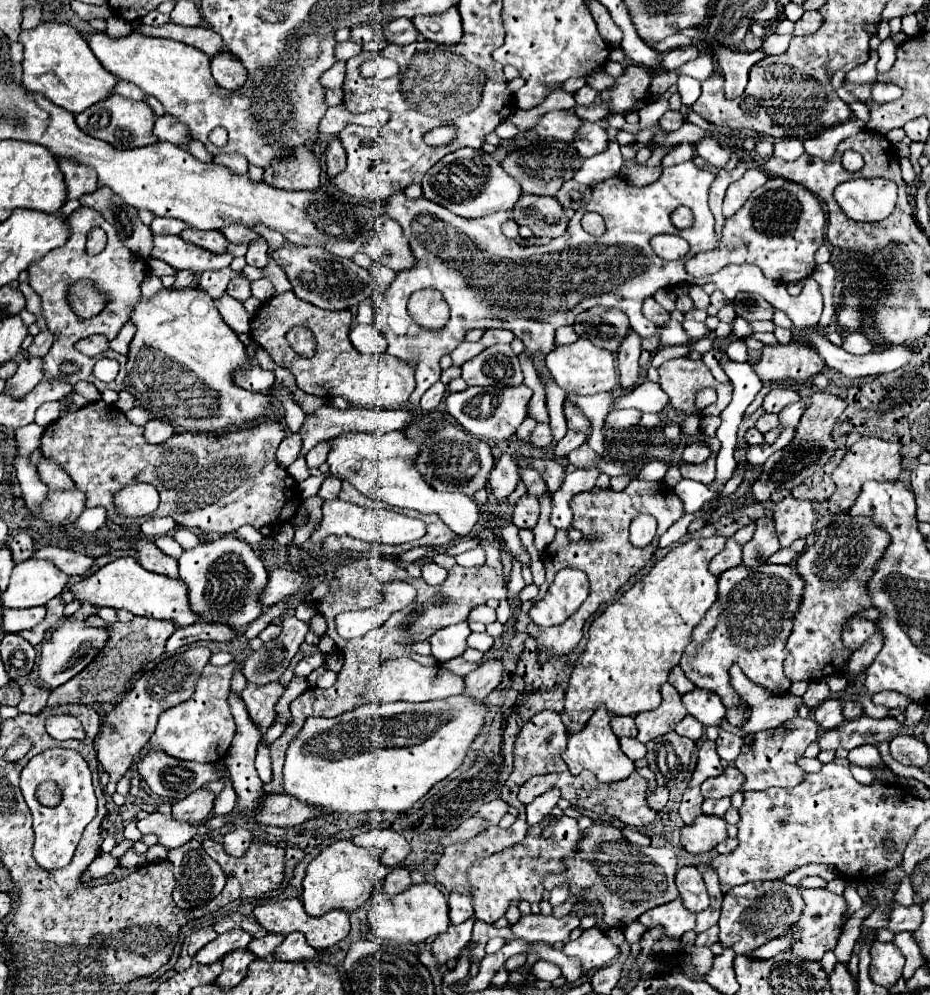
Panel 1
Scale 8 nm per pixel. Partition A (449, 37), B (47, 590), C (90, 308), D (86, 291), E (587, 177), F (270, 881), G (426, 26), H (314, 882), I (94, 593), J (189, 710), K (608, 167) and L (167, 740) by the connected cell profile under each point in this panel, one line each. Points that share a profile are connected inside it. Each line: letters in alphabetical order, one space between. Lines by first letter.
A G
B
C D
E K
F
H
I
J L

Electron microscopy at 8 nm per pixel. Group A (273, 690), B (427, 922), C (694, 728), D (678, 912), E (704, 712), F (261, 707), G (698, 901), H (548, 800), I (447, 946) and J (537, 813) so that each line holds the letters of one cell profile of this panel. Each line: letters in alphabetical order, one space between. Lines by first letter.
A F
B
C
D
E
G
H J
I

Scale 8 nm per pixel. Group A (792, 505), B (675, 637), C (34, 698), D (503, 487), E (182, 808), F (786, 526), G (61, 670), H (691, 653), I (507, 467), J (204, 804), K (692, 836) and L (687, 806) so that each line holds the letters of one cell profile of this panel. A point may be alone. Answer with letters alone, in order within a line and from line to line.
A F
B
C
D I
E J
G
H
K
L

